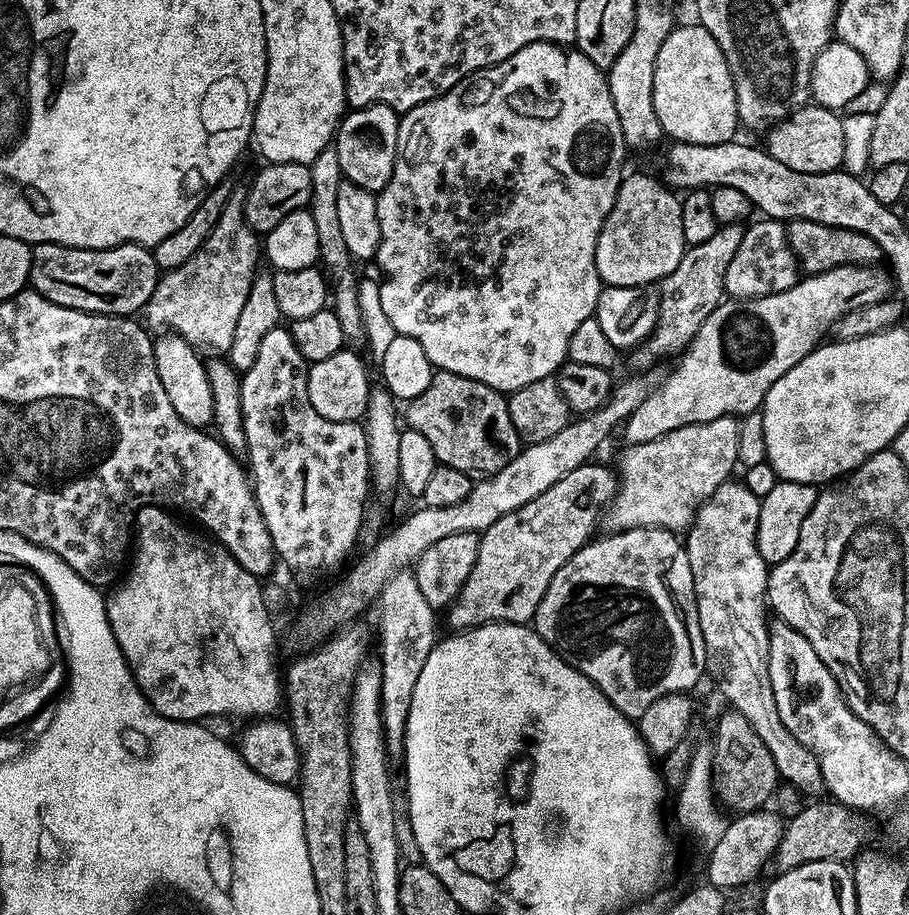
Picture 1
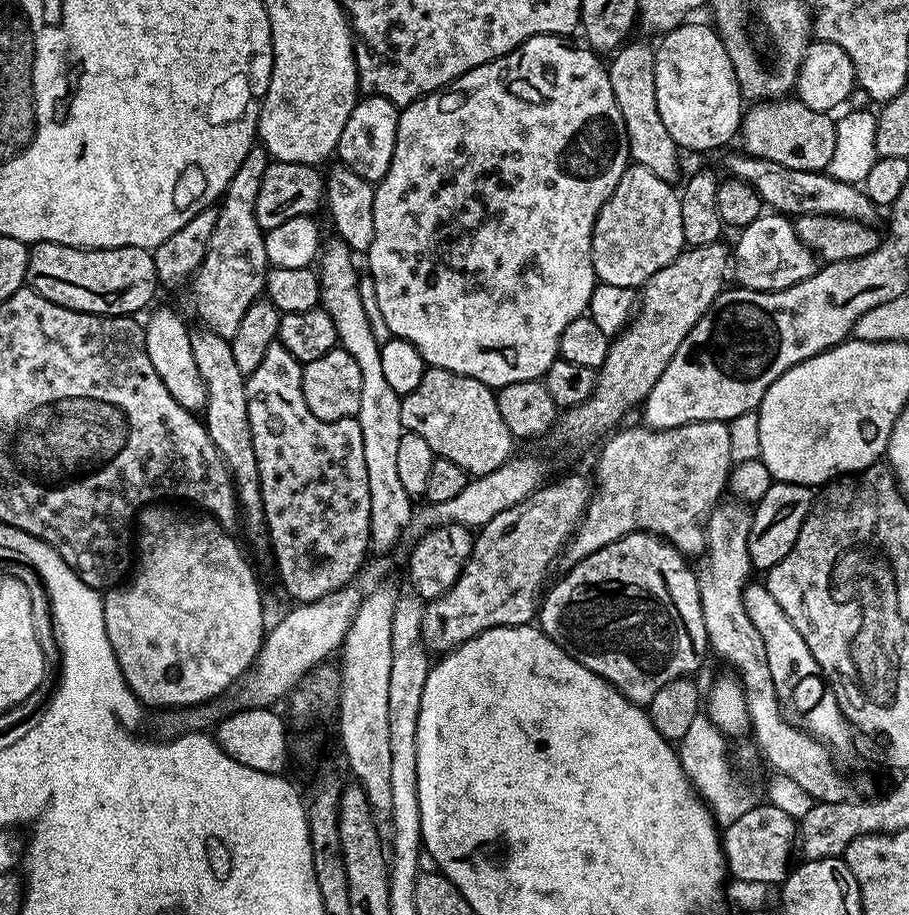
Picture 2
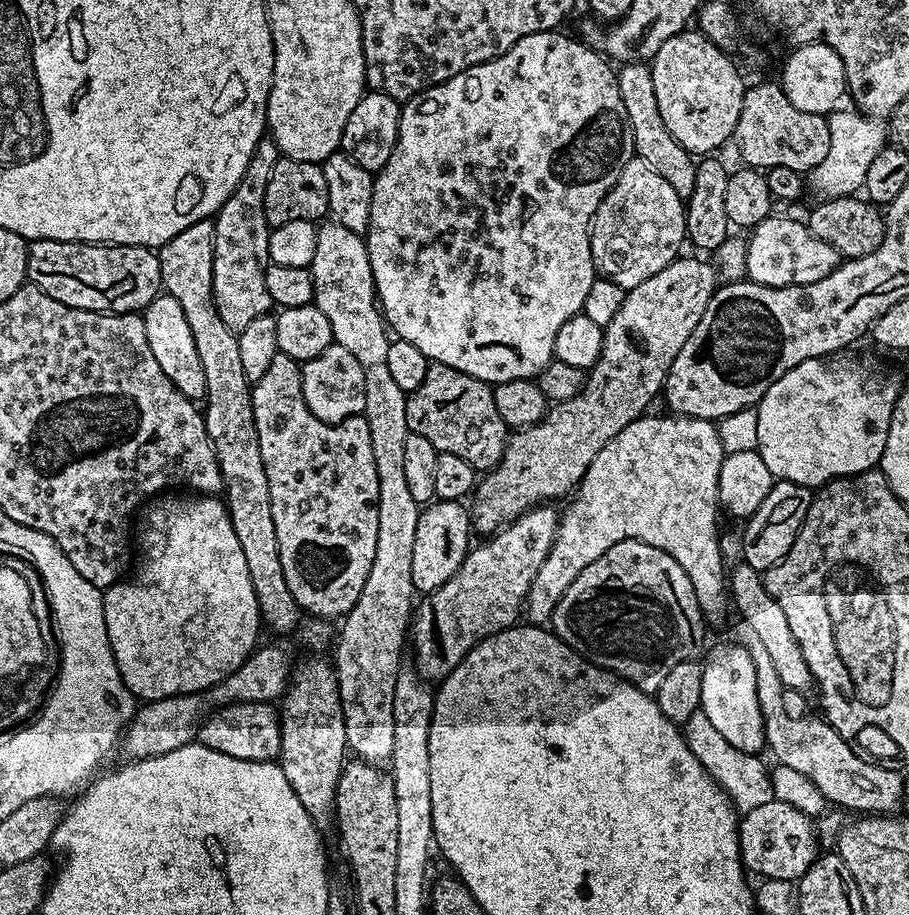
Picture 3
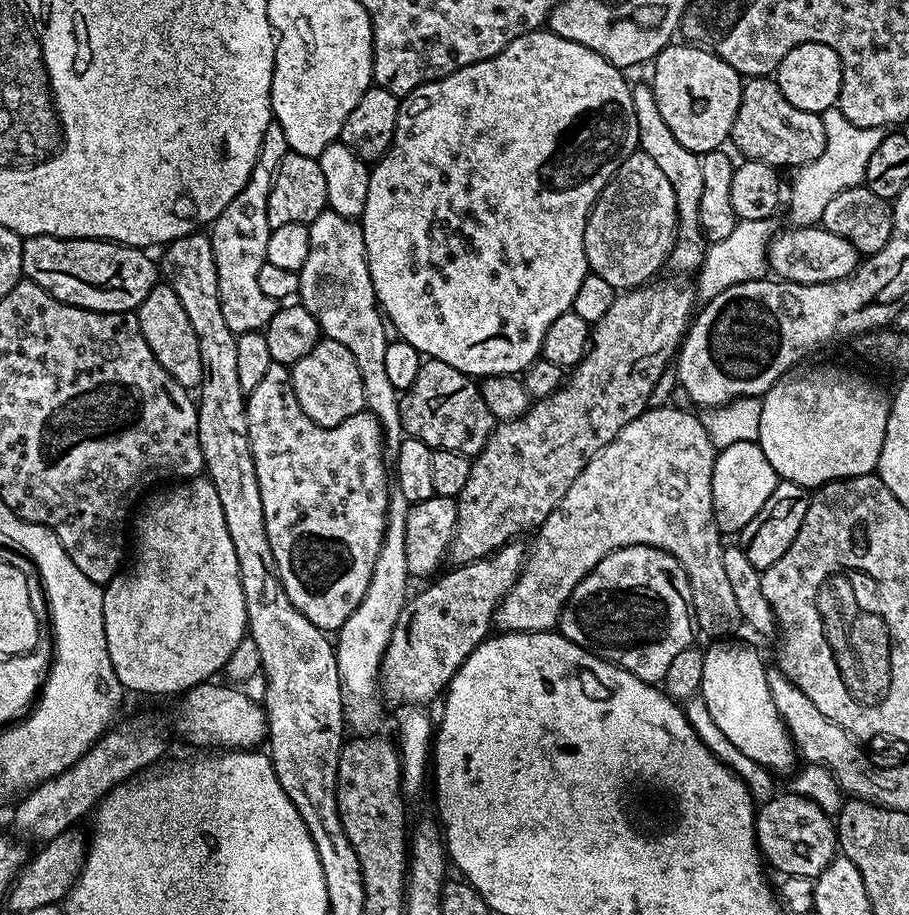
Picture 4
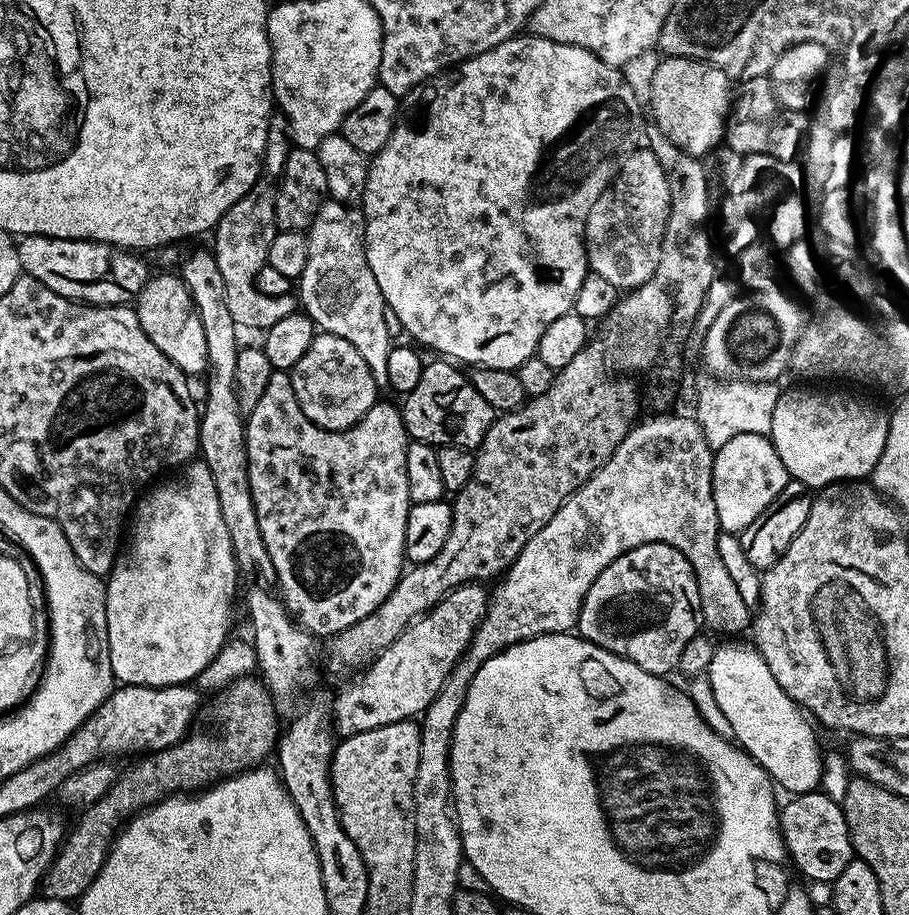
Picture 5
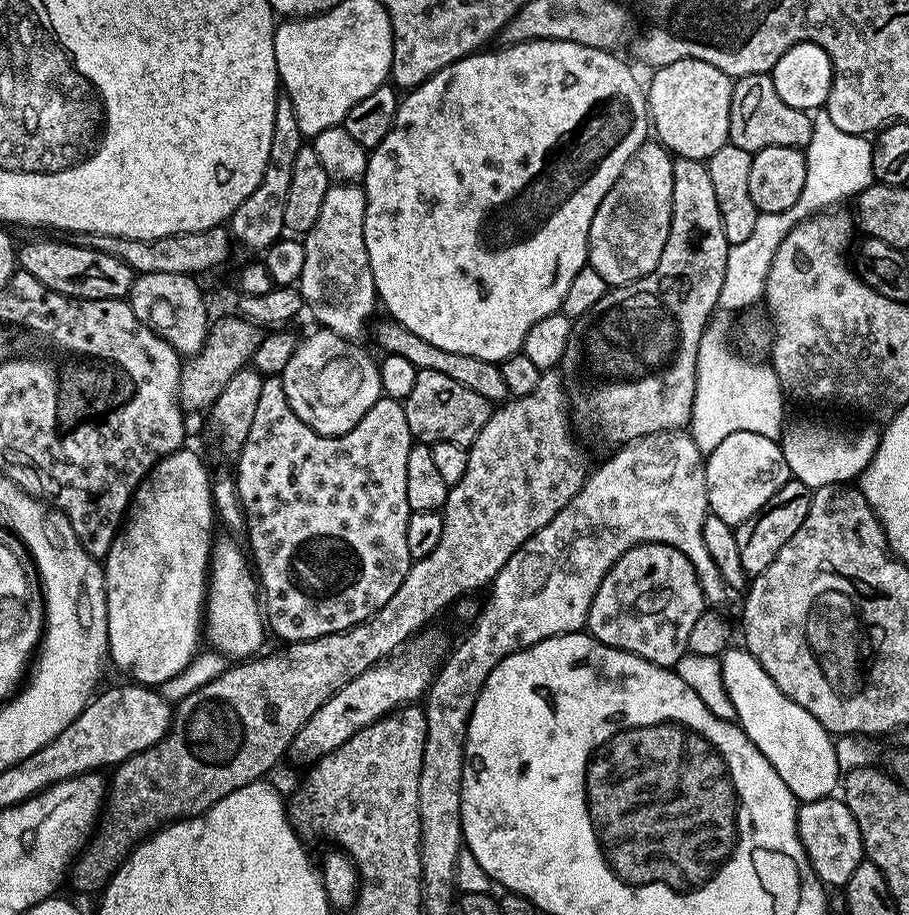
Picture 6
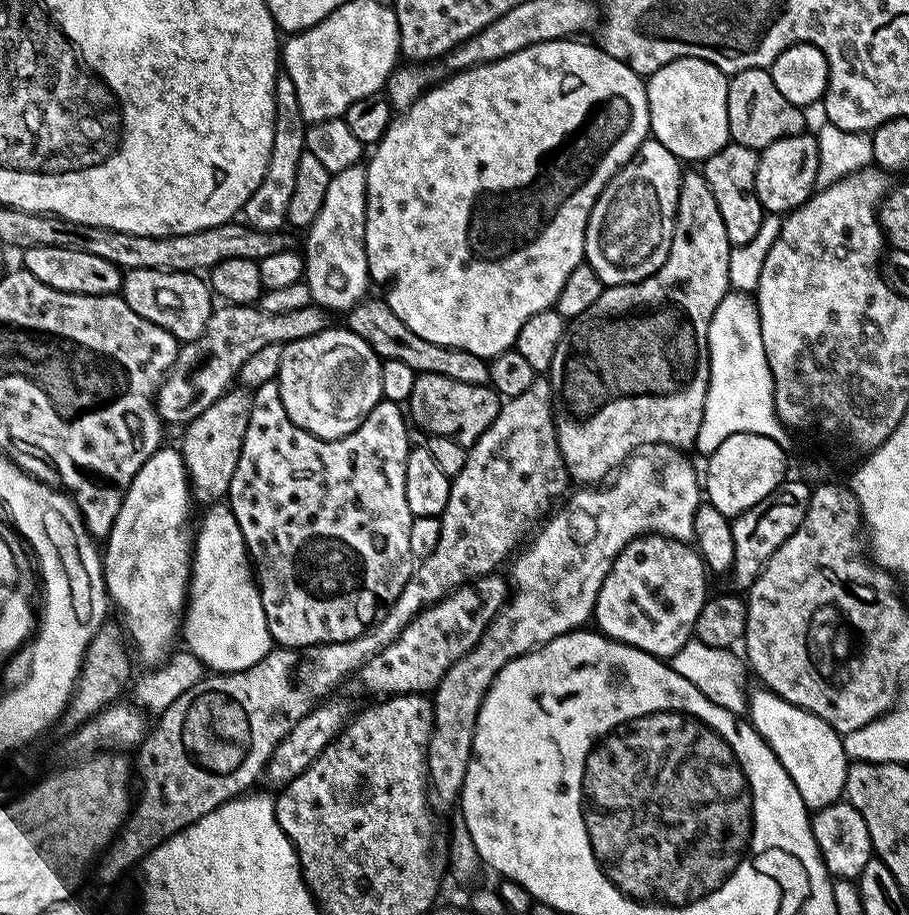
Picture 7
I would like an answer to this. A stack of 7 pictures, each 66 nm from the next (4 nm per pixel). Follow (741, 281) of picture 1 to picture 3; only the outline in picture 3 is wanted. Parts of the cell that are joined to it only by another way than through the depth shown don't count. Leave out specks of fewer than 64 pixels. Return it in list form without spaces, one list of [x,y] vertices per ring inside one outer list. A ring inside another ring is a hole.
[[[773,214],[751,229],[749,236],[752,237],[747,237],[746,240],[744,262],[747,279],[755,284],[781,288],[819,282],[842,263],[840,252],[834,250],[830,242],[822,242],[822,238],[815,236],[803,219],[791,220],[788,216]]]

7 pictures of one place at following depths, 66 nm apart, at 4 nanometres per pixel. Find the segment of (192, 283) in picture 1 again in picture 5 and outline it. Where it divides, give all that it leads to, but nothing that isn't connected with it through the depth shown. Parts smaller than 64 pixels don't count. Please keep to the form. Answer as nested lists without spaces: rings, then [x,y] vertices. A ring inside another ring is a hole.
[[[273,115],[268,126],[268,137],[264,147],[264,163],[262,175],[256,185],[247,192],[226,214],[216,223],[214,237],[216,248],[214,255],[218,262],[218,271],[222,274],[222,286],[226,286],[226,310],[230,310],[230,318],[234,318],[237,329],[260,328],[267,330],[291,312],[297,311],[298,300],[295,295],[271,296],[262,294],[254,283],[254,263],[252,264],[252,248],[240,236],[264,236],[271,238],[276,235],[276,191],[278,181],[284,175],[286,158],[291,154],[294,145],[285,117]]]

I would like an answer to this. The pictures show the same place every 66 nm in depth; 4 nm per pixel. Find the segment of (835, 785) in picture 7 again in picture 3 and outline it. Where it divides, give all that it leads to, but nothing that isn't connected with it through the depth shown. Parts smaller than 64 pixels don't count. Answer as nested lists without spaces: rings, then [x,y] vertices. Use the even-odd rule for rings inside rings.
[[[720,644],[702,663],[702,698],[700,711],[710,718],[714,730],[743,752],[759,753],[765,747],[764,715],[756,693],[756,667],[747,647],[741,644]]]

